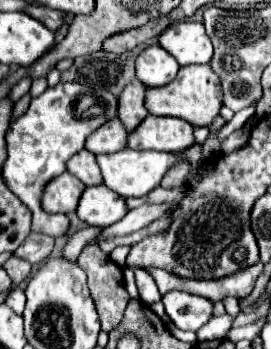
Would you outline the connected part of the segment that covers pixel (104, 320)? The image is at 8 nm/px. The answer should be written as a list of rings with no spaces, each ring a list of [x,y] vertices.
[[[96,244],[82,250],[78,264],[88,274],[88,286],[100,314],[102,330],[110,332],[120,324],[120,316],[124,316],[124,308],[130,300],[124,288],[124,274]]]

